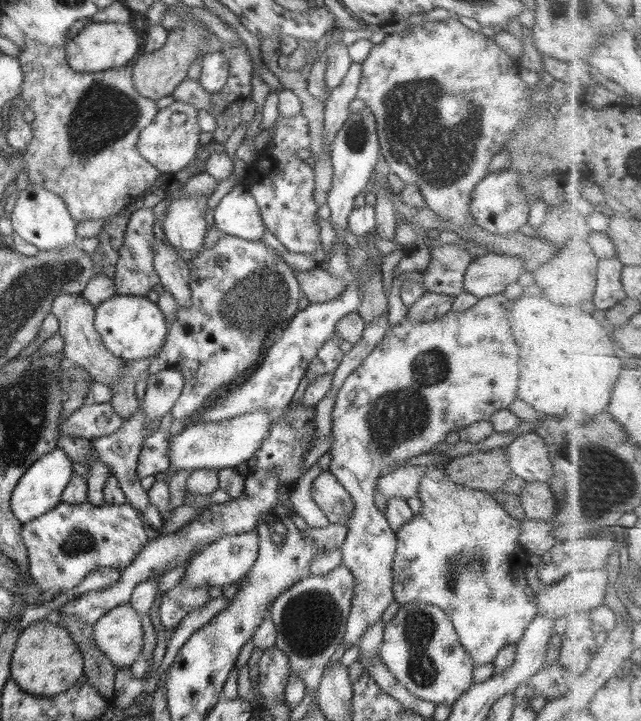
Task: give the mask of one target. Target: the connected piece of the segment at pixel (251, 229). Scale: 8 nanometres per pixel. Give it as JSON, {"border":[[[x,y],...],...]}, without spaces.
{"border":[[[242,184],[236,185],[216,205],[214,224],[220,234],[252,242],[262,241],[262,236],[269,234],[260,216],[258,203]]]}

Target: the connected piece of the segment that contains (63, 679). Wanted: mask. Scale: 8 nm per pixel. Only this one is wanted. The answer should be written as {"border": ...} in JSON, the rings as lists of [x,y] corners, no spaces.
{"border":[[[52,618],[42,621],[34,621],[30,626],[23,628],[18,634],[16,644],[10,661],[10,678],[28,694],[41,697],[53,697],[54,695],[66,692],[83,675],[83,656],[70,636],[68,630],[60,624],[56,624]]]}

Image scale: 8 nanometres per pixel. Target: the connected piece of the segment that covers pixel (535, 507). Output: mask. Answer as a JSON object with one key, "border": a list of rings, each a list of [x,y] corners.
{"border":[[[526,481],[519,498],[528,519],[550,522],[554,517],[558,500],[549,483]]]}

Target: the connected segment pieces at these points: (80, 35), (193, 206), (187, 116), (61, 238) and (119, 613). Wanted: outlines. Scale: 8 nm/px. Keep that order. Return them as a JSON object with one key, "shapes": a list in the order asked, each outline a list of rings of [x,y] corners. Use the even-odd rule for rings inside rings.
{"shapes":[[[[135,16],[128,23],[99,21],[88,23],[66,44],[66,60],[75,72],[85,75],[94,75],[106,70],[118,69],[131,64],[131,59],[140,50],[144,32],[135,28]]],[[[177,195],[167,207],[162,221],[166,240],[178,250],[198,252],[203,249],[207,236],[205,220],[208,209],[208,196],[179,198]]],[[[174,101],[160,109],[154,120],[140,131],[136,144],[138,153],[156,167],[159,173],[176,173],[180,176],[181,170],[196,158],[196,152],[201,146],[199,138],[202,131],[198,125],[198,111],[188,102]]],[[[28,183],[26,188],[19,192],[10,220],[16,234],[37,246],[40,251],[64,249],[68,245],[80,243],[76,234],[77,222],[72,218],[66,203],[56,193],[34,183]]],[[[129,602],[112,606],[92,625],[92,635],[98,649],[117,668],[130,667],[135,660],[141,658],[144,646],[142,617]]]]}

